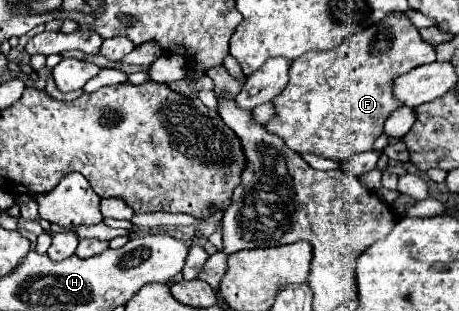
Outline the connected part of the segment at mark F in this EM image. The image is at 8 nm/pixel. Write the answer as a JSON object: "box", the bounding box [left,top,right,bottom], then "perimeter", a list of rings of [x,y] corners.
{"box":[264,16,436,162],"perimeter":[[[390,16],[390,18],[378,22],[376,26],[370,26],[370,28],[366,28],[366,30],[362,30],[362,32],[356,32],[356,34],[350,34],[350,36],[348,36],[338,48],[334,48],[334,50],[328,50],[328,52],[308,52],[308,54],[300,56],[298,60],[294,60],[292,66],[290,66],[290,82],[288,82],[288,86],[280,92],[280,96],[276,96],[276,98],[272,100],[276,114],[274,114],[274,118],[272,118],[268,124],[264,124],[264,128],[266,128],[270,134],[280,136],[280,138],[286,142],[286,146],[288,146],[290,150],[298,152],[298,154],[316,154],[316,156],[322,156],[322,158],[328,158],[328,160],[334,160],[334,162],[346,162],[346,160],[350,160],[350,158],[352,158],[354,154],[358,154],[358,152],[370,152],[372,146],[374,146],[374,140],[376,140],[376,138],[382,134],[382,130],[384,130],[386,118],[388,118],[394,110],[400,108],[400,102],[392,96],[392,88],[390,88],[390,86],[392,86],[392,78],[396,78],[398,74],[404,74],[404,72],[408,72],[408,70],[412,70],[412,68],[416,68],[416,66],[420,66],[420,64],[434,62],[434,60],[436,60],[434,46],[426,44],[426,42],[420,38],[418,28],[416,28],[412,22],[410,22],[408,18],[404,18],[404,16]]]}

